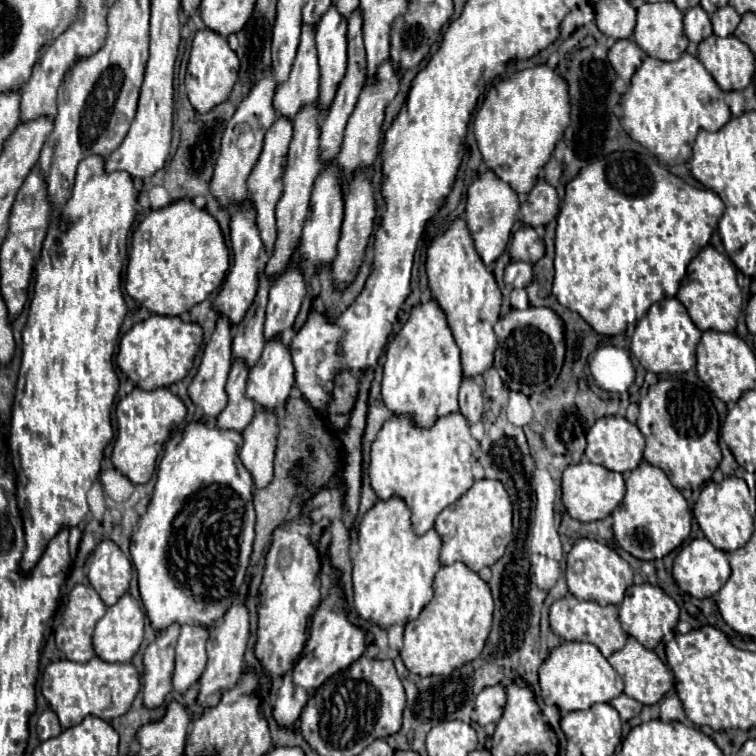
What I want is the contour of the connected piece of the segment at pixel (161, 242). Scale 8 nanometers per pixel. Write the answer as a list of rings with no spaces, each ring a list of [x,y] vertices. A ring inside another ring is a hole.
[[[178,200],[166,208],[150,212],[134,230],[126,268],[126,292],[152,314],[180,316],[192,306],[204,302],[216,288],[220,288],[229,266],[229,251],[218,222],[206,210],[198,210],[190,200]]]

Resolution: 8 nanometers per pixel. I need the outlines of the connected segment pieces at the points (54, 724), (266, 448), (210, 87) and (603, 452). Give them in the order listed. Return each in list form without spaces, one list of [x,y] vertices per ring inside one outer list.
[[[44,710],[38,718],[38,724],[36,724],[36,732],[38,732],[38,738],[40,740],[48,740],[48,738],[54,738],[62,732],[60,728],[60,722],[56,718],[56,714],[52,710]]]
[[[258,408],[252,422],[242,432],[242,436],[244,436],[244,446],[240,450],[240,460],[244,468],[252,474],[254,486],[266,488],[274,478],[272,462],[278,436],[276,414]]]
[[[200,30],[196,32],[194,40],[192,40],[192,48],[190,48],[190,60],[188,60],[188,68],[186,68],[186,92],[190,98],[190,104],[200,112],[208,112],[212,110],[216,104],[224,102],[234,86],[234,82],[238,80],[238,68],[240,62],[236,58],[236,54],[230,50],[226,38],[222,38],[220,34],[212,32],[212,30]]]
[[[604,416],[588,432],[586,458],[614,472],[634,470],[644,452],[644,436],[620,416]]]

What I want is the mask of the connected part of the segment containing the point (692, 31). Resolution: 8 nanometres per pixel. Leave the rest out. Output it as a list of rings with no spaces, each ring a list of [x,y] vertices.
[[[694,6],[684,14],[684,34],[690,42],[696,42],[696,44],[712,36],[710,18],[700,6]]]

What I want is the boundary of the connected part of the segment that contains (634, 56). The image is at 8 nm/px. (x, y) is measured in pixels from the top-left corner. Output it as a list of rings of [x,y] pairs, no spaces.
[[[630,38],[626,40],[618,40],[610,50],[608,50],[608,60],[612,64],[612,68],[616,70],[616,74],[628,84],[632,74],[636,72],[636,68],[642,64],[642,50],[638,48],[638,44]]]

